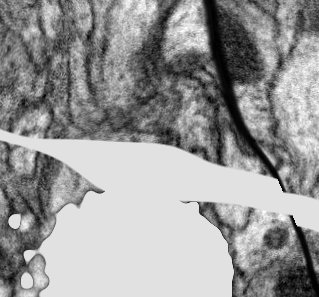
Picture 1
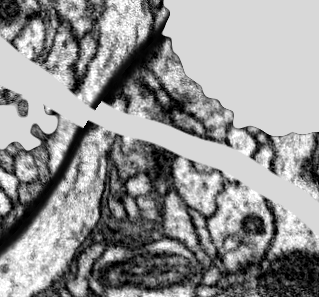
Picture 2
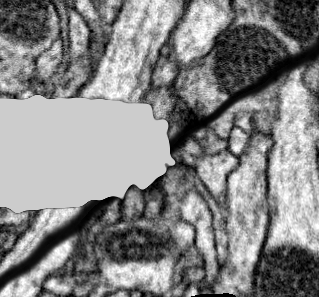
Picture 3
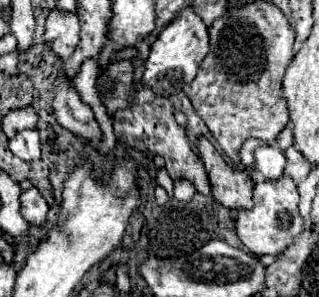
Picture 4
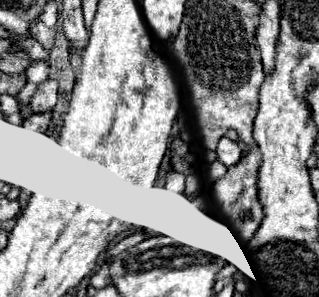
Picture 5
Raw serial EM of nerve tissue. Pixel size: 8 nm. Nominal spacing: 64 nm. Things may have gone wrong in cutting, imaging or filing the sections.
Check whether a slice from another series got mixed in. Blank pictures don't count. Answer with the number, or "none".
none

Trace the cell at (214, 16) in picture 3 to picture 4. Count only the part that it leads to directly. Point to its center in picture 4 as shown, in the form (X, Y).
(181, 49)

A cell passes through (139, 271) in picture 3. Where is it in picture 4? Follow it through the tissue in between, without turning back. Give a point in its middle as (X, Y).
(207, 284)

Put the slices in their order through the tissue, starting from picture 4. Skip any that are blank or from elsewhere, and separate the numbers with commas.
4, 1, 2, 5, 3

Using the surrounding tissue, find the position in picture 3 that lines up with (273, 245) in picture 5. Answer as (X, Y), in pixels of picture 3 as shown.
(288, 252)

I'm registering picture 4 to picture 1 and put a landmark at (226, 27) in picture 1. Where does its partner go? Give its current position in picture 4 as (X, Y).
(244, 26)

